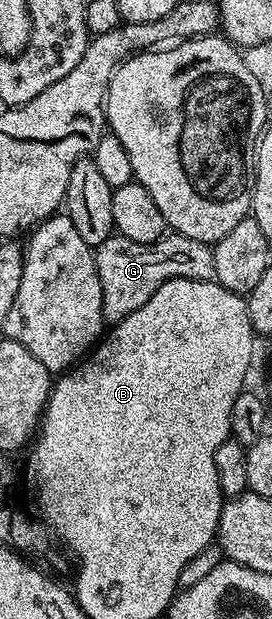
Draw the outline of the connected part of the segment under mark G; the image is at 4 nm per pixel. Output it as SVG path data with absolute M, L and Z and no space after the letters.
M114 233L94 248L94 260L104 293L104 317L110 325L140 309L169 279L214 279L213 246L177 233L167 233L155 243L128 241L128 237Z

